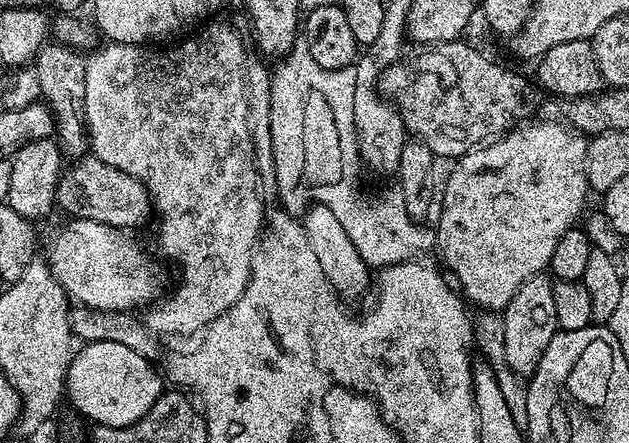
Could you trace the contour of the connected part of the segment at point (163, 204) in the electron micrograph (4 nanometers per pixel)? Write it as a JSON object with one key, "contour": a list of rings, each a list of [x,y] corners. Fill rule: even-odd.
{"contour":[[[210,25],[207,29],[199,28],[198,37],[187,36],[183,45],[171,44],[169,47],[147,47],[145,45],[107,44],[107,49],[99,53],[91,52],[86,57],[86,78],[84,79],[84,107],[86,108],[86,131],[88,149],[95,157],[99,157],[108,167],[116,167],[132,179],[144,183],[150,193],[150,200],[158,217],[158,245],[175,261],[182,265],[182,273],[186,278],[175,297],[159,300],[145,310],[144,324],[151,333],[159,338],[178,337],[186,339],[197,335],[218,317],[223,317],[230,308],[244,295],[244,287],[248,287],[250,264],[254,258],[254,249],[258,246],[264,224],[264,198],[260,188],[258,169],[254,166],[254,144],[250,138],[248,127],[248,99],[246,98],[246,66],[242,41],[237,33],[228,25]]]}

